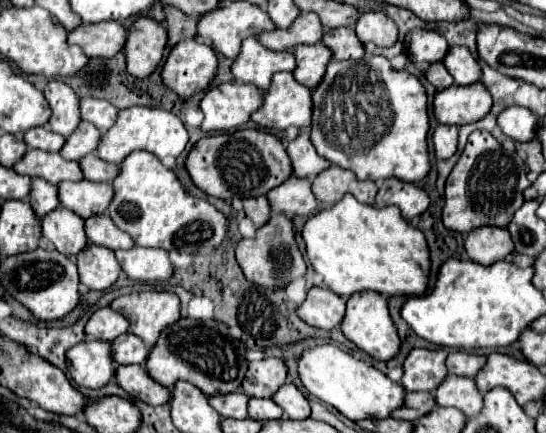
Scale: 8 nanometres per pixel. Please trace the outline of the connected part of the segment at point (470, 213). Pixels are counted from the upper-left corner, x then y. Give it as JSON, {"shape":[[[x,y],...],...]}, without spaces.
{"shape":[[[476,131],[470,135],[468,145],[458,159],[446,181],[446,205],[442,211],[444,227],[458,233],[470,233],[472,229],[490,225],[490,227],[506,227],[512,215],[524,203],[524,189],[530,187],[526,179],[528,167],[522,157],[514,151],[506,151],[500,141],[492,137],[488,131]]]}

